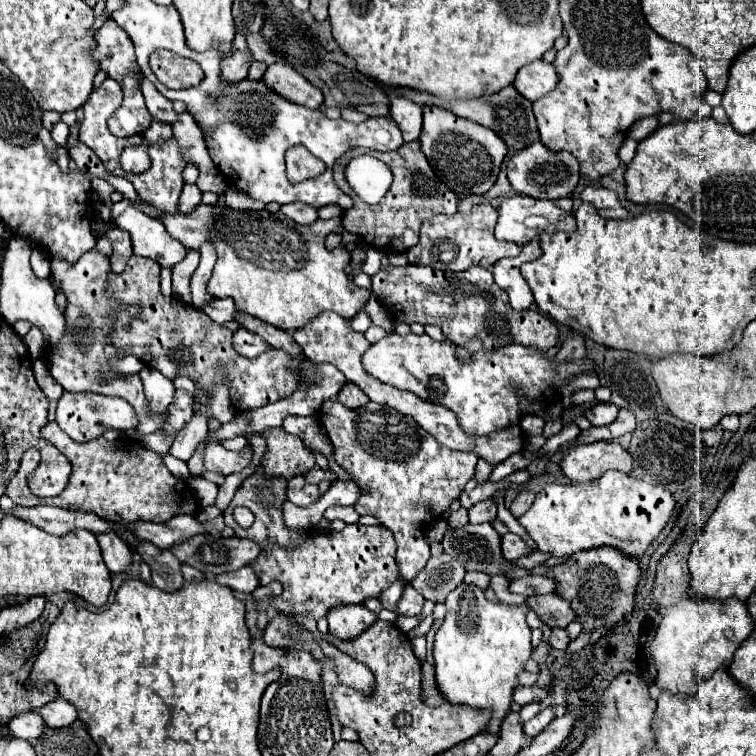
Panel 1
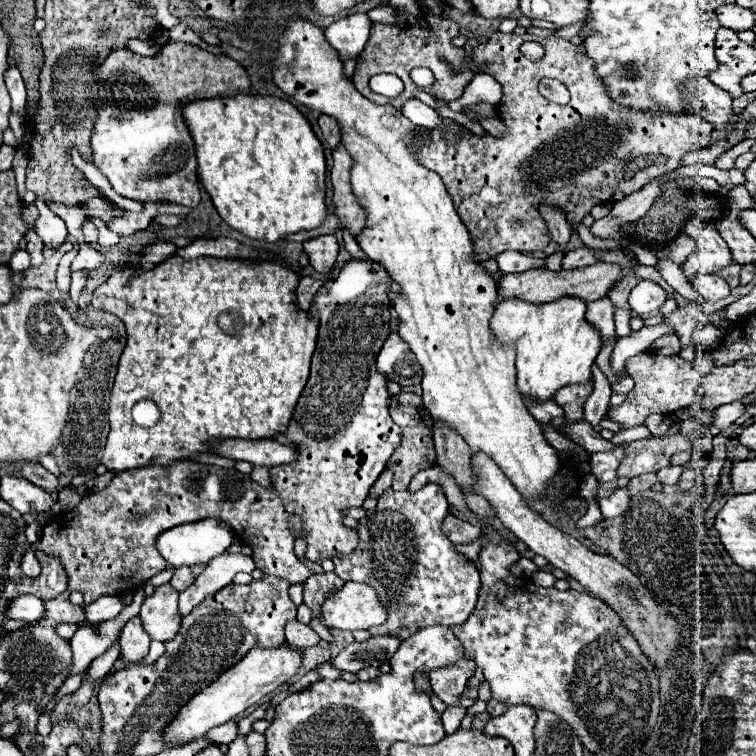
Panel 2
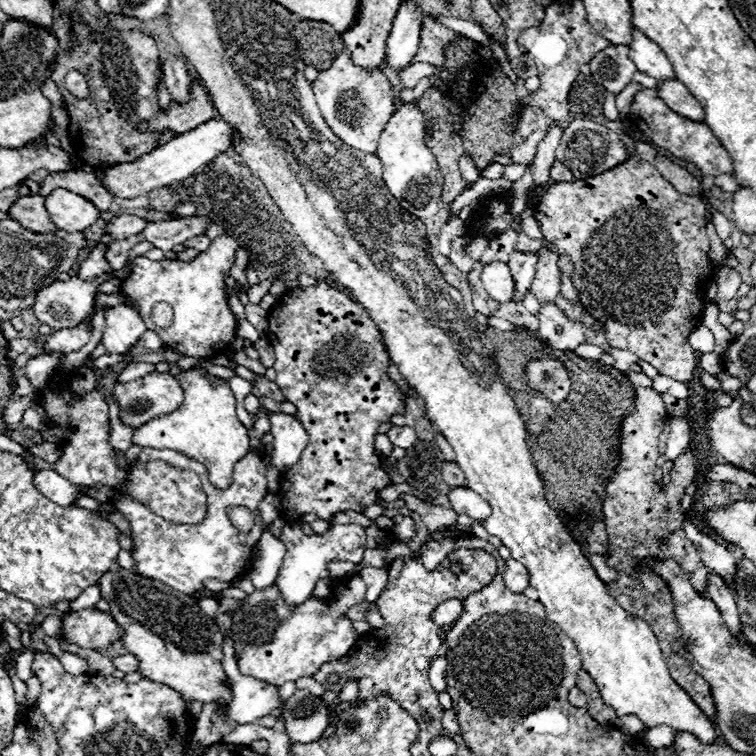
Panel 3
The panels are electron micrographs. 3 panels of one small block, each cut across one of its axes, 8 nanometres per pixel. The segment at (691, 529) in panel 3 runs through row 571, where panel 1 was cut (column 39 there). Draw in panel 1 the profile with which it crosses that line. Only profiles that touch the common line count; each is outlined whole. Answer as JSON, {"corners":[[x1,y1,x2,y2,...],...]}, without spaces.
{"corners":[[28,710,20,716,14,716,8,724,12,736,16,738,24,738,24,740,36,740,48,726,44,724,44,720,40,720,38,710]]}

